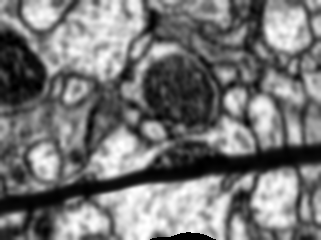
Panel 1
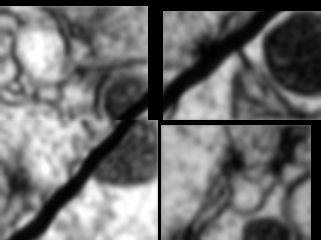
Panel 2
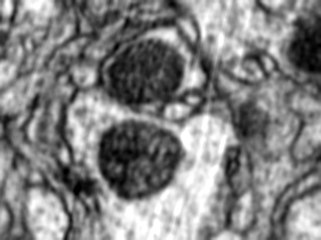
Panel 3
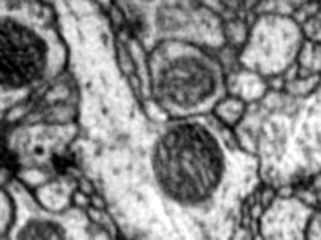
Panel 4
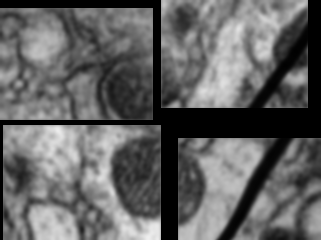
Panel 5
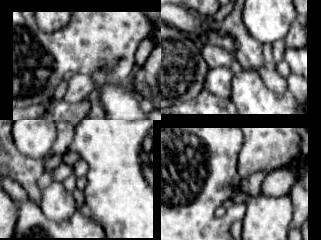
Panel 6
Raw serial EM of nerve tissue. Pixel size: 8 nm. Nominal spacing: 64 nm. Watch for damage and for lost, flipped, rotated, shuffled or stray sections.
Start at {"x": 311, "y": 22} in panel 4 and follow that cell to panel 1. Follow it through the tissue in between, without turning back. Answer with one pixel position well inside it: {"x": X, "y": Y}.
{"x": 308, "y": 64}

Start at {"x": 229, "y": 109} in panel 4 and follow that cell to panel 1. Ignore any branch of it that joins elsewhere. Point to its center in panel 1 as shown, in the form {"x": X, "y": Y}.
{"x": 234, "y": 101}

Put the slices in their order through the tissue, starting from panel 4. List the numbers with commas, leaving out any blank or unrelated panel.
4, 2, 5, 6, 1, 3

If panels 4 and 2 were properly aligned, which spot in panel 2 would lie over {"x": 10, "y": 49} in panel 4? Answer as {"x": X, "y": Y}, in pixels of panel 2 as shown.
{"x": 302, "y": 50}

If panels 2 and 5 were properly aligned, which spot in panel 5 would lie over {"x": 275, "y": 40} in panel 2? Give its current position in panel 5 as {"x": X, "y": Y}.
{"x": 284, "y": 39}

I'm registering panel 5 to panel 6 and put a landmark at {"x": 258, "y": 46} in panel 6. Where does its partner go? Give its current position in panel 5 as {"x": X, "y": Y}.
{"x": 46, "y": 65}

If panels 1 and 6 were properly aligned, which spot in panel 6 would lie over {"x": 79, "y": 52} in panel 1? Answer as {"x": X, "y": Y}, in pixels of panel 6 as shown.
{"x": 86, "y": 52}

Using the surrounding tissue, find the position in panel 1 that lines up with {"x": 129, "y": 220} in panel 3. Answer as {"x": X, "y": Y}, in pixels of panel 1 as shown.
{"x": 185, "y": 196}

